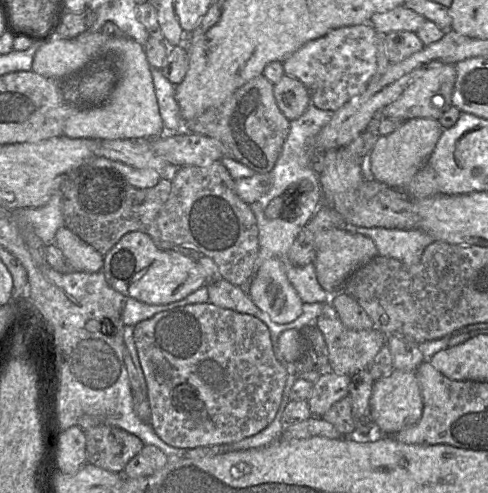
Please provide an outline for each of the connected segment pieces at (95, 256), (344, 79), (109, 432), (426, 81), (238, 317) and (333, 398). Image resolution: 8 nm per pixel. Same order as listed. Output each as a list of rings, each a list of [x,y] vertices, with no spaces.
[[[65,226],[57,230],[54,243],[73,270],[94,273],[103,269],[104,256]]]
[[[369,24],[334,29],[314,39],[283,62],[284,74],[300,80],[310,93],[310,104],[321,110],[337,111],[361,94],[377,69],[377,32]]]
[[[99,425],[83,431],[86,436],[87,463],[115,474],[122,474],[127,463],[145,446],[137,436],[113,426]]]
[[[443,65],[428,69],[417,76],[395,101],[386,105],[380,111],[381,116],[382,118],[403,122],[414,118],[438,120],[452,106],[452,93],[455,81],[455,65]]]
[[[197,303],[164,311],[134,326],[134,341],[144,374],[151,410],[150,425],[159,438],[169,446],[194,449],[231,444],[254,436],[264,430],[275,418],[282,401],[288,372],[274,355],[268,327],[258,318],[223,309],[210,303]]]
[[[333,371],[322,372],[313,384],[307,400],[310,412],[314,417],[322,417],[333,404],[348,395],[351,376],[340,375]]]

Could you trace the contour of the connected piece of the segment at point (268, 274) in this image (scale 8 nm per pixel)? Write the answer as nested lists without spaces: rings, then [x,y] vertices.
[[[278,258],[261,264],[251,280],[248,295],[274,323],[291,323],[302,313],[303,303]]]

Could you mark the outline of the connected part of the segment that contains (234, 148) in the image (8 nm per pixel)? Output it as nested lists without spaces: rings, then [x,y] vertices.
[[[261,74],[235,90],[220,105],[211,107],[197,117],[186,121],[184,123],[184,131],[218,140],[224,148],[225,157],[231,157],[257,174],[267,174],[275,166],[290,130],[290,121],[279,109],[273,89],[274,84]]]

